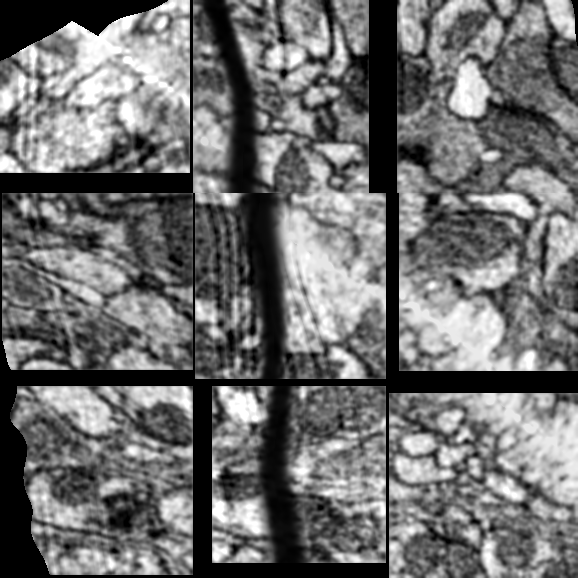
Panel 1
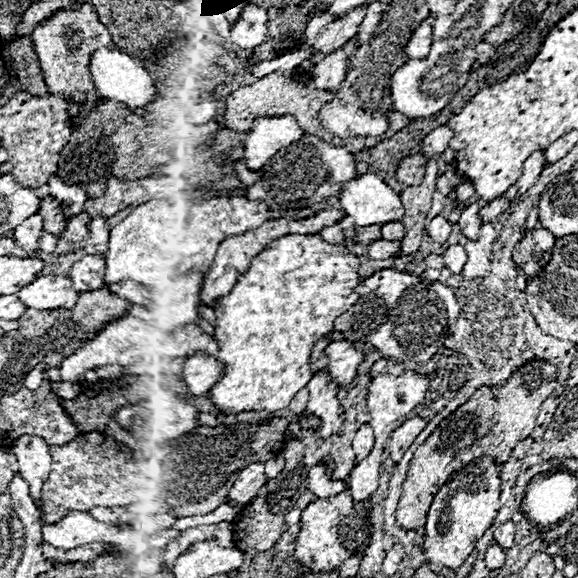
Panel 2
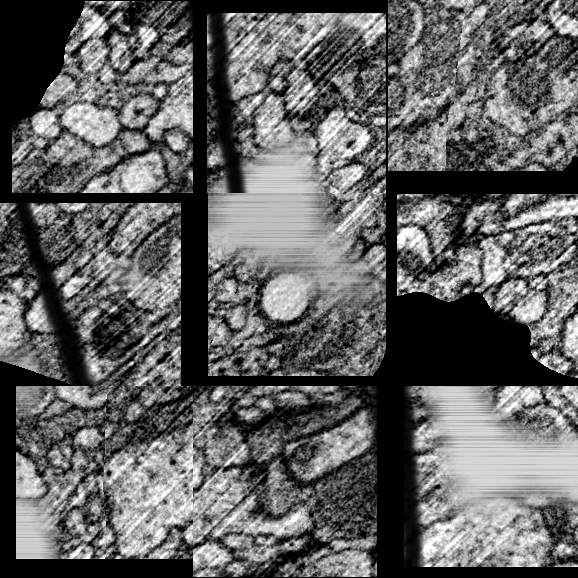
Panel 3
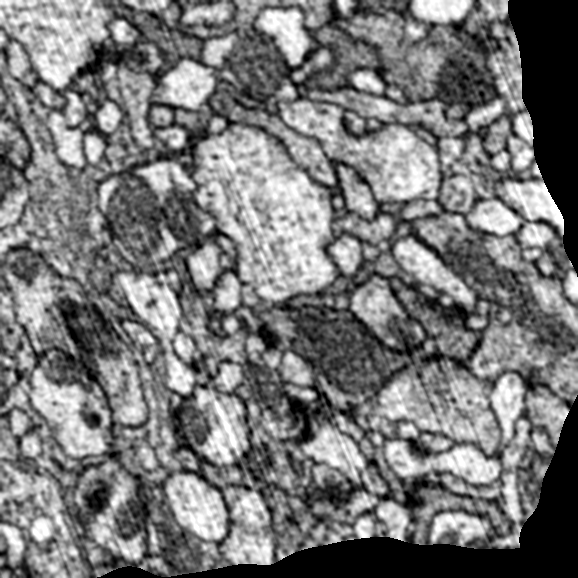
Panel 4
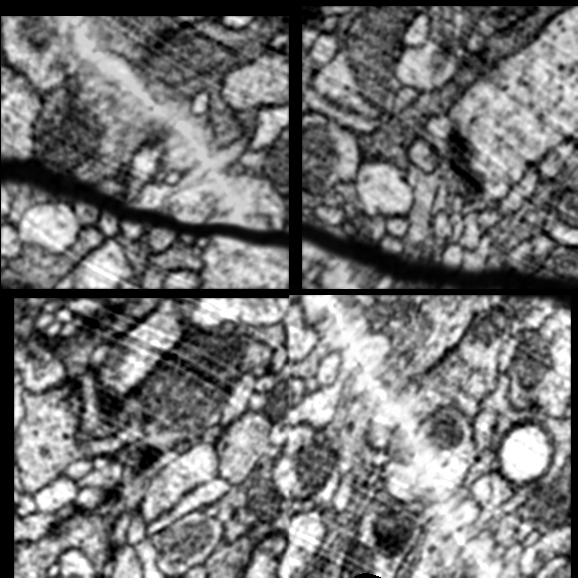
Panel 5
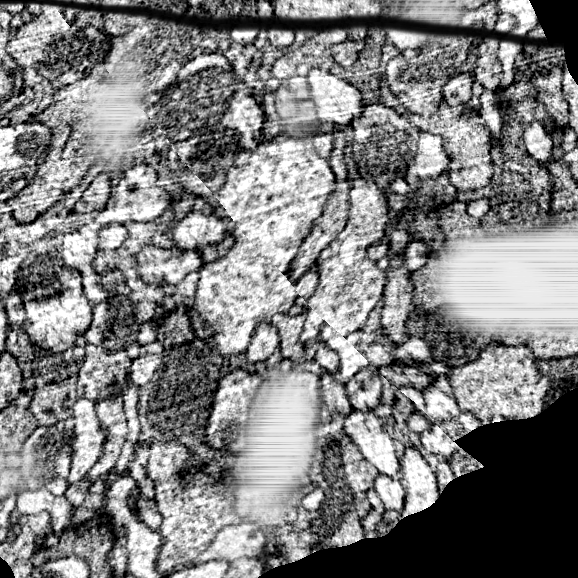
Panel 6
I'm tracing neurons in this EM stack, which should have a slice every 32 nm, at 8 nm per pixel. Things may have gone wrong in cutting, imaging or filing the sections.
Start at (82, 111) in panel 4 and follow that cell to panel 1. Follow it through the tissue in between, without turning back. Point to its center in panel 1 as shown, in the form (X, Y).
(449, 455)

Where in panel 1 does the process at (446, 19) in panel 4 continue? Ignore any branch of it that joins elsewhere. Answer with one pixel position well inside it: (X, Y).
(469, 94)

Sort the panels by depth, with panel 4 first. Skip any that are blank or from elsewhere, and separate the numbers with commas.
4, 2, 6, 3, 5, 1

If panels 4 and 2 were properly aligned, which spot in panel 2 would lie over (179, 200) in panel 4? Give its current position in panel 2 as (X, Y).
(373, 300)

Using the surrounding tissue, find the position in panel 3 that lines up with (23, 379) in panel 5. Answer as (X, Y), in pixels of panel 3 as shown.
(208, 454)

